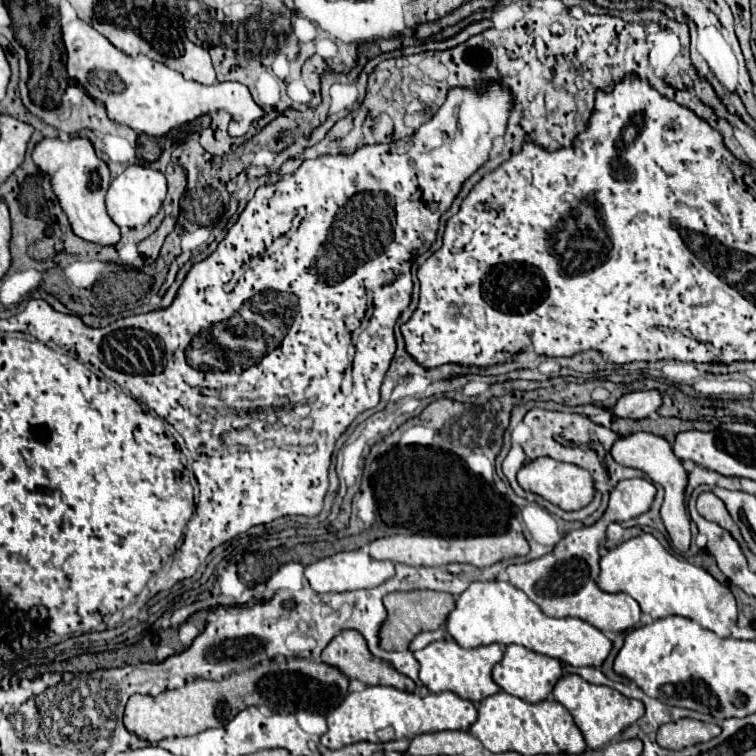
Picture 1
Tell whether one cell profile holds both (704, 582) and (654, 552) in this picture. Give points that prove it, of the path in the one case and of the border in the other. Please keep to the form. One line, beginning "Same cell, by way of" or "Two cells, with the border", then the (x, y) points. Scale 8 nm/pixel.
Same cell, by way of (669, 569)

